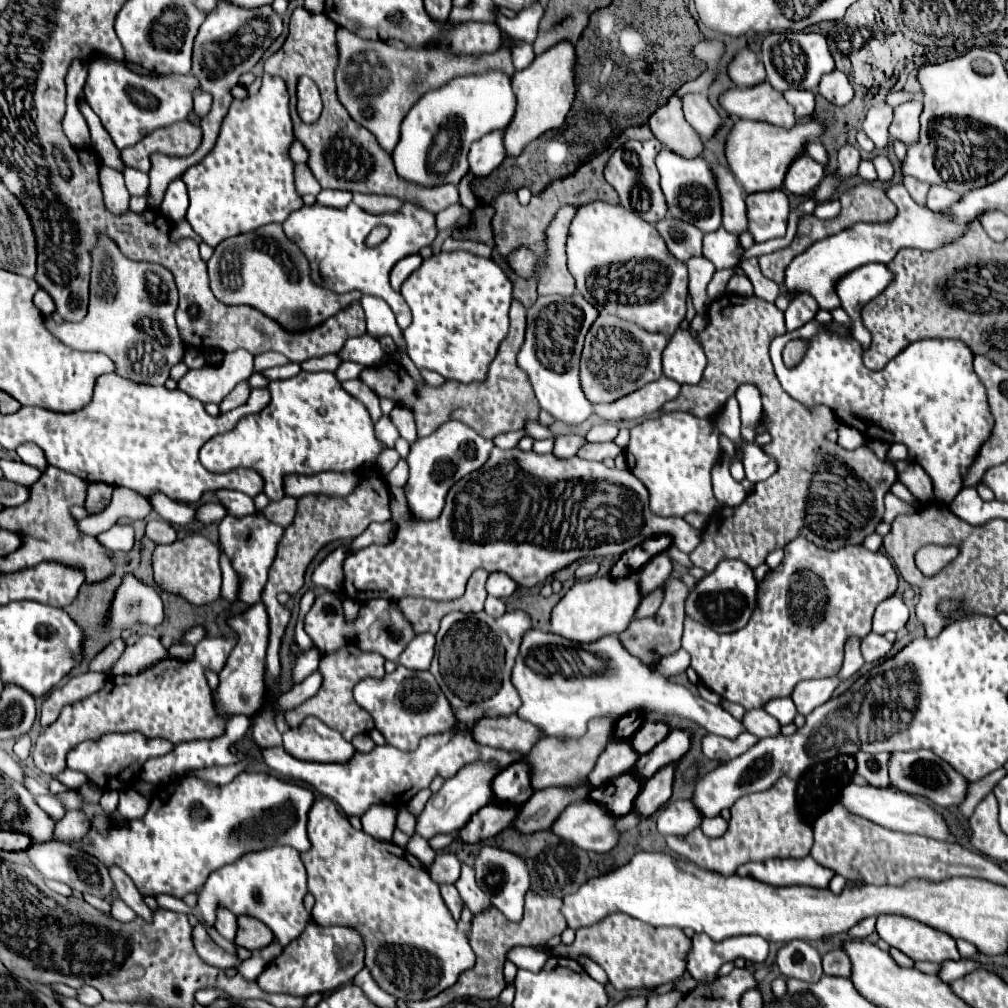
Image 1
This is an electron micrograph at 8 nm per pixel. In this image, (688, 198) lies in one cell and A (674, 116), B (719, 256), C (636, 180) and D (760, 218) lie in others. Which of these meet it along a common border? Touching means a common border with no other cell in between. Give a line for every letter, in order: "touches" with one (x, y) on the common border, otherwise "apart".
A: touches (681, 153)
B: touches (713, 230)
C: touches (660, 180)
D: apart

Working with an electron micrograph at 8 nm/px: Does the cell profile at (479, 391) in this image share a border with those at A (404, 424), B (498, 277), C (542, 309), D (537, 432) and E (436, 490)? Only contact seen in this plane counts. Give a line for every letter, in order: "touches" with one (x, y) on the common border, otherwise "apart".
A: touches (412, 415)
B: touches (495, 355)
C: touches (522, 368)
D: touches (529, 421)
E: touches (461, 422)

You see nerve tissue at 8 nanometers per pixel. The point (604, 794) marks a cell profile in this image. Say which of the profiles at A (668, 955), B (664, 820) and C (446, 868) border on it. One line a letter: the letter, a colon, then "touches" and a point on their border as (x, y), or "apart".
A: apart
B: apart
C: apart

